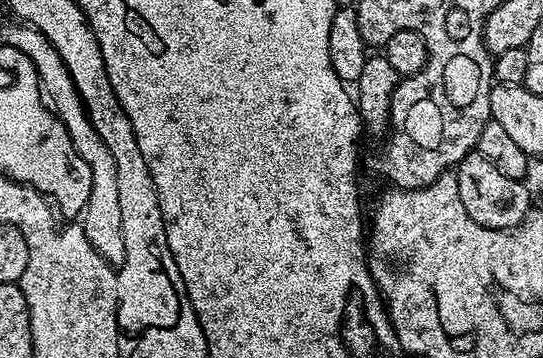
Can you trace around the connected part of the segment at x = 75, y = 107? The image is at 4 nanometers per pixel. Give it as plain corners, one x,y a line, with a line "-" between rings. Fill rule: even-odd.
24,32
24,34
18,34
16,38
24,38
20,40
20,46
24,42
22,46
24,51
31,53
36,64
40,64
40,72
44,72
44,84
52,88
52,96
56,96
56,104
60,104
60,112
64,112
64,120
68,120
68,128
74,128
77,148
88,167
87,175
92,177
92,184
88,188
90,198
82,213
82,227
86,238
90,246
94,246
94,250
102,254
106,263
119,266
124,262
125,242
122,213
118,204
118,170
114,166
114,154
106,150
106,142
102,142
102,138
98,136
98,130
94,130
88,111
84,108
84,103
80,101
78,90
70,78
70,70
66,70
58,50
54,50
49,40
41,40
40,36
36,36
35,33

